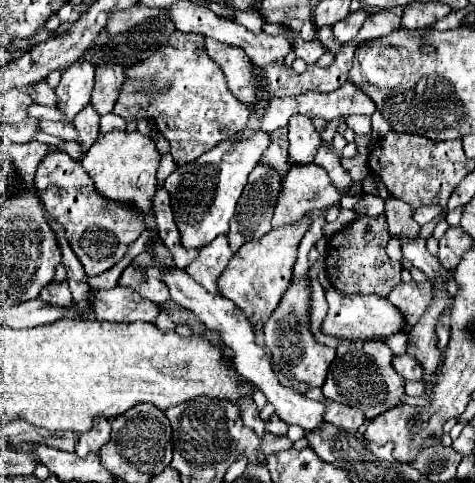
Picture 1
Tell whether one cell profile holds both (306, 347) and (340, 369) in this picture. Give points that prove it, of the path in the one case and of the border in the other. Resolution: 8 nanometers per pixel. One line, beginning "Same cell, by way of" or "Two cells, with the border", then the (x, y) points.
Two cells, with the border (321, 388), (323, 387), (323, 384), (325, 384), (325, 380), (327, 379), (327, 374), (330, 365), (333, 363), (333, 360), (335, 359), (336, 349)

